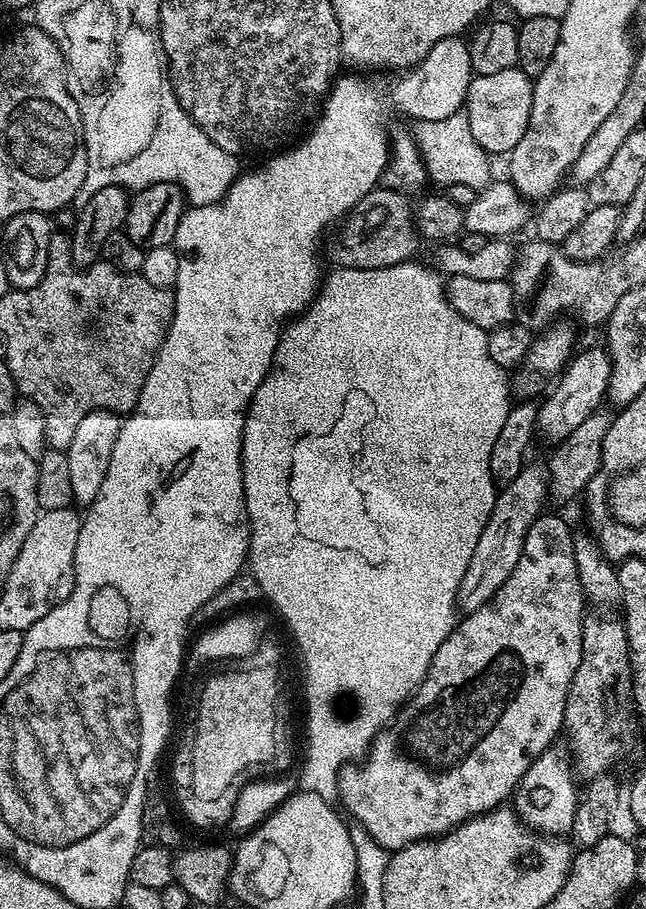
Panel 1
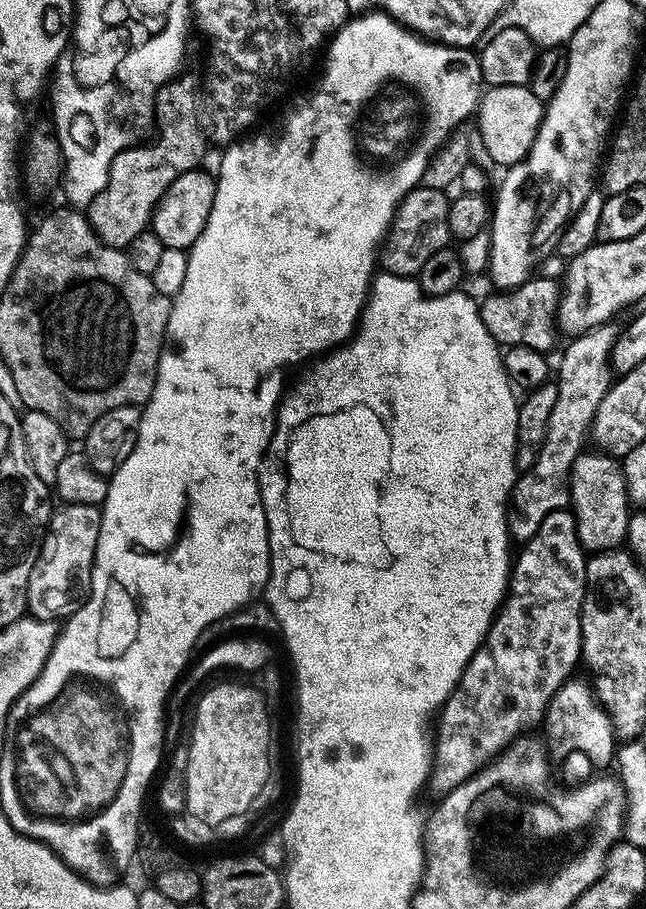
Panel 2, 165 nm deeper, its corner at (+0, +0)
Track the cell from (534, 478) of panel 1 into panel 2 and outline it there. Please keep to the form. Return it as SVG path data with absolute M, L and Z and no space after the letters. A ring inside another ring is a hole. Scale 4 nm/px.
M612 322L600 324L567 341L564 357L560 360L560 373L554 376L558 398L546 426L546 438L538 450L534 466L528 472L519 473L512 487L512 498L507 503L508 534L515 543L517 540L517 545L527 544L534 534L538 534L538 526L542 526L546 514L569 507L568 472L589 439L594 414L598 406L602 406L602 398L608 392L614 376L610 367L612 347L618 331L617 325L614 325Z

